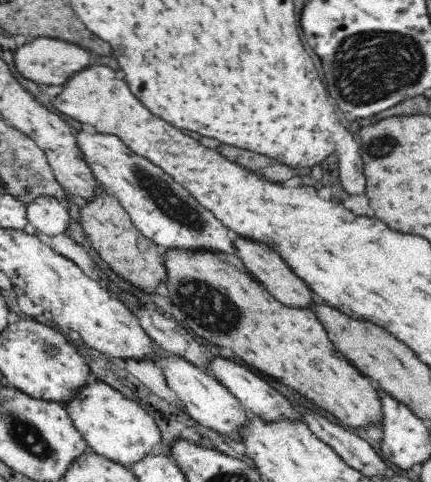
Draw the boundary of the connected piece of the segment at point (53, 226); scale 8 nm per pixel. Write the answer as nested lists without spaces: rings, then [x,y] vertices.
[[[47,194],[26,204],[26,216],[39,233],[55,241],[59,241],[70,221],[67,206]]]

